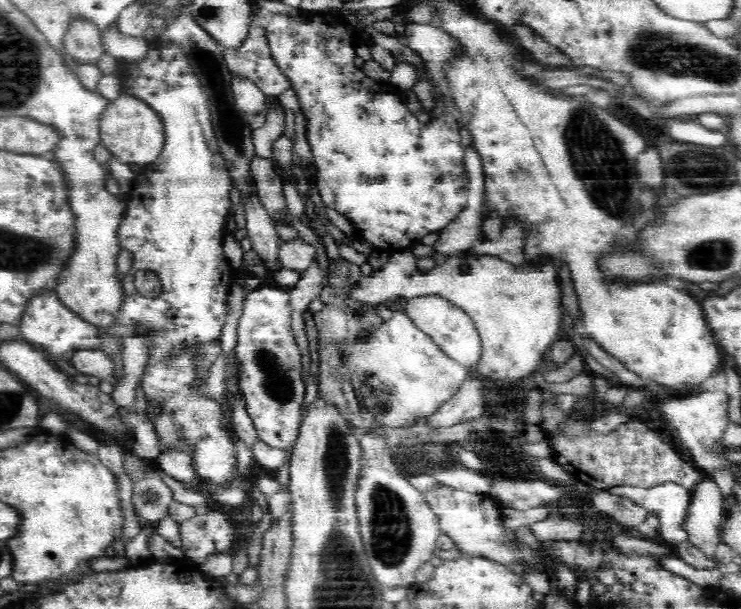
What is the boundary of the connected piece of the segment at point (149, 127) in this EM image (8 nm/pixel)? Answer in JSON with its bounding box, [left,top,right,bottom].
[98,94,164,168]

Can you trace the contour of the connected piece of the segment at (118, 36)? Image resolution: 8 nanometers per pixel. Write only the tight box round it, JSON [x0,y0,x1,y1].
[100,20,148,62]

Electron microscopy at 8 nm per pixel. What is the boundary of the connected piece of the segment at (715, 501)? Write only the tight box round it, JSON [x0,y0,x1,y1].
[682,473,723,564]

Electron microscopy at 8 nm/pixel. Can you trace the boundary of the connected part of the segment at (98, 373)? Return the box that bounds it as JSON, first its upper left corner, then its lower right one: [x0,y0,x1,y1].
[69,350,114,380]

